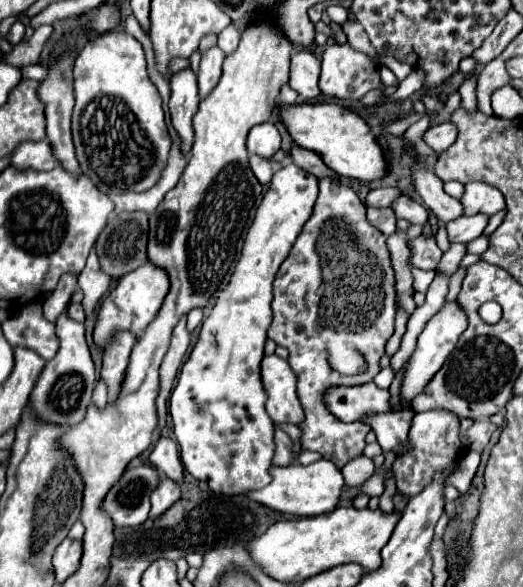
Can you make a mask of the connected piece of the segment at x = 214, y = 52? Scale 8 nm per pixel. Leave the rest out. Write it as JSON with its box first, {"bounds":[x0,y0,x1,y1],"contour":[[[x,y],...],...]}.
{"bounds":[198,47,224,95],"contour":[[[212,47],[202,53],[202,61],[198,69],[198,89],[202,95],[208,95],[216,87],[222,75],[222,59],[224,53],[220,47]]]}

